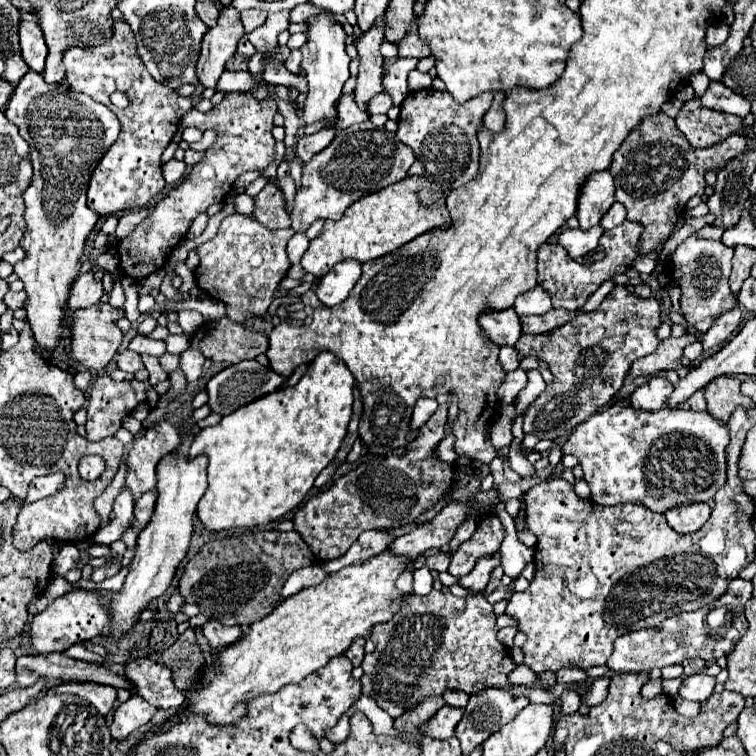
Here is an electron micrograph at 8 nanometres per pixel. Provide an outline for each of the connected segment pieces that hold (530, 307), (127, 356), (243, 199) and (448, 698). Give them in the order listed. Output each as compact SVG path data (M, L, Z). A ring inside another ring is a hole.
M535 287L523 295L519 295L515 299L513 309L517 311L519 317L525 315L543 315L551 309L551 297L547 295L547 291L543 287Z
M127 349L127 351L123 351L123 353L117 357L117 367L119 367L121 371L127 371L127 373L137 373L137 371L143 369L145 365L143 365L143 359L141 359L139 353Z
M241 193L235 197L235 211L237 213L243 213L243 215L251 215L253 213L253 205L255 205L255 199L247 193Z
M447 690L443 694L443 698L445 699L447 705L460 708L466 707L469 701L469 695L462 691L458 692Z

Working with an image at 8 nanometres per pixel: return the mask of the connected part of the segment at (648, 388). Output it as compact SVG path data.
M657 375L657 377L651 377L645 385L637 387L629 401L635 409L657 411L665 407L671 393L673 393L673 385L663 375Z

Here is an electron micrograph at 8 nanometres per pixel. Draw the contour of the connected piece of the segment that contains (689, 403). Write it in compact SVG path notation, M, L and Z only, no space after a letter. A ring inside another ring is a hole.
M703 389L695 391L695 393L693 393L693 395L691 395L687 401L683 401L679 407L681 407L681 409L691 409L691 411L703 411L703 409L707 409Z

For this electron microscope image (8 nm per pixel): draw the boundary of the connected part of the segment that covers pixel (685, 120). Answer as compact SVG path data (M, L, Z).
M697 97L683 105L675 121L677 121L679 131L687 135L687 141L693 147L709 147L713 143L727 139L727 135L738 132L743 127L743 119L705 109L701 107Z

